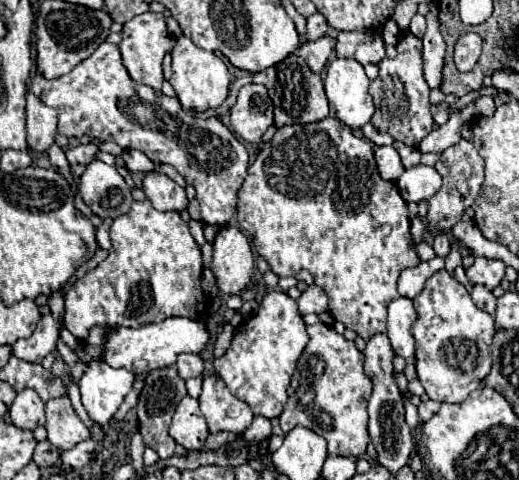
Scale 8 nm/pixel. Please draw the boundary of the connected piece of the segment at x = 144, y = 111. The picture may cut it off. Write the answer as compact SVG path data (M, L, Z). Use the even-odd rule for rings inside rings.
M102 43L88 59L84 59L68 75L62 75L58 79L44 79L40 73L36 73L30 81L30 91L36 97L40 97L48 107L54 107L58 111L58 133L60 135L78 137L78 139L88 135L90 139L98 139L98 141L114 141L122 149L144 151L154 163L172 165L186 179L186 183L194 185L196 199L202 209L202 223L226 225L236 213L238 189L242 187L246 179L246 169L248 169L246 147L236 139L236 135L220 119L190 117L182 109L178 99L166 97L146 85L134 83L122 65L120 49L116 45Z

